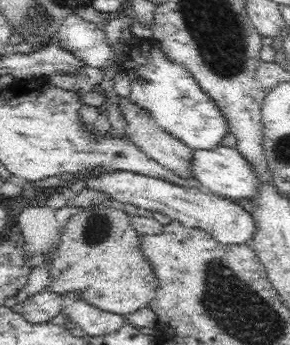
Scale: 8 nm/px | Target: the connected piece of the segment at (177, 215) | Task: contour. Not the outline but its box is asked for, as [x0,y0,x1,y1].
[84,171,257,245]

